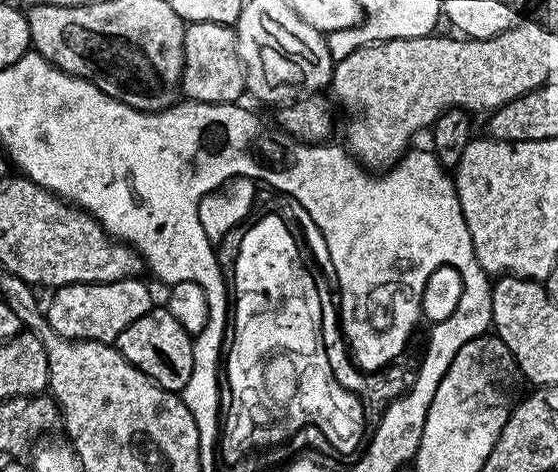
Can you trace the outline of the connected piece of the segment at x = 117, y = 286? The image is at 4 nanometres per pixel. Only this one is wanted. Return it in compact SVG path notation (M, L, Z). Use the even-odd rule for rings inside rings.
M141 278L121 279L111 283L73 283L59 287L50 299L50 308L45 308L46 320L56 334L65 339L91 339L97 343L113 344L136 317L144 317L152 306L150 291Z

